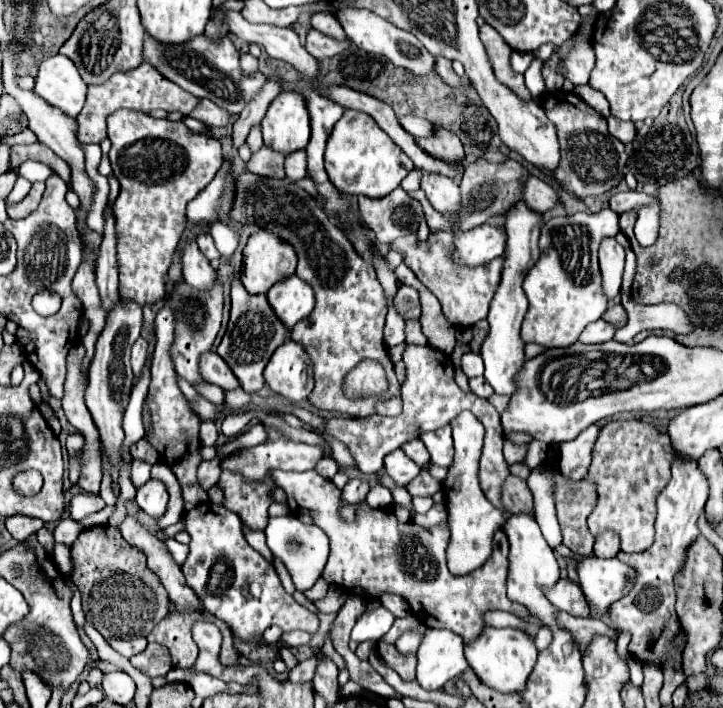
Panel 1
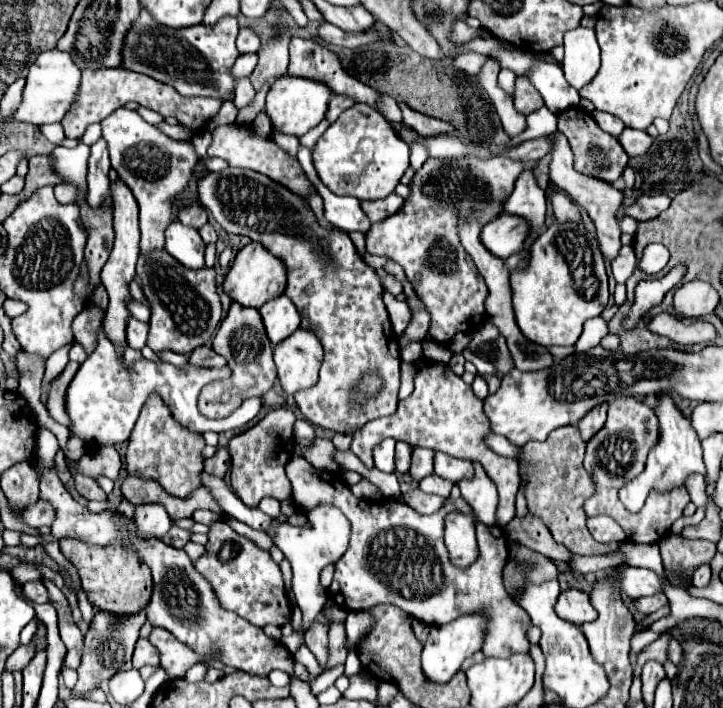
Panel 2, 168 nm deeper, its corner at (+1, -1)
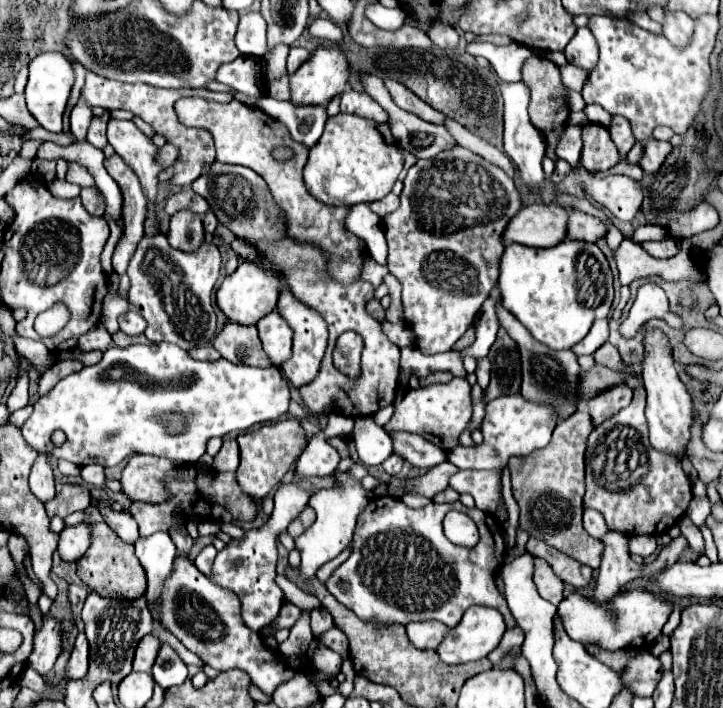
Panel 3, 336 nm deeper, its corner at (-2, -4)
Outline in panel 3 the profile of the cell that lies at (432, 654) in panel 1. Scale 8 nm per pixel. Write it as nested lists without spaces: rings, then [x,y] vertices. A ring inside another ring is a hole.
[[[472,606],[464,612],[462,620],[458,626],[454,626],[444,640],[440,642],[440,646],[436,648],[440,660],[444,664],[464,664],[464,662],[472,662],[472,660],[482,660],[486,658],[500,642],[502,634],[506,630],[504,618],[496,608],[486,608],[486,606]]]

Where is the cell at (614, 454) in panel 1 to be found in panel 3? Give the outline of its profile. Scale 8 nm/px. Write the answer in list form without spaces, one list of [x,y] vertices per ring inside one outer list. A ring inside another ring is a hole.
[[[640,386],[634,390],[630,406],[592,430],[586,448],[584,508],[598,510],[610,530],[620,530],[628,536],[666,532],[686,514],[692,502],[692,488],[678,458],[656,452],[648,442],[644,406],[646,394]]]

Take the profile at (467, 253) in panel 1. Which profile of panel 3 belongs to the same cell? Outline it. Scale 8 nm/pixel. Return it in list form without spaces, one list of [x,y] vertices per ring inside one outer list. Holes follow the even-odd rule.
[[[530,204],[524,206],[506,226],[502,234],[504,246],[510,242],[530,246],[530,248],[548,248],[556,246],[566,238],[566,220],[568,212],[558,204]]]

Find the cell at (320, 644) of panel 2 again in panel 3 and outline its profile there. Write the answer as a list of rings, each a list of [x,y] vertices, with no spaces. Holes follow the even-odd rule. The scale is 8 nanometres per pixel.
[[[320,608],[320,610],[312,610],[312,634],[314,638],[318,640],[324,632],[328,632],[330,628],[334,628],[334,622],[332,622],[332,616],[326,608]]]

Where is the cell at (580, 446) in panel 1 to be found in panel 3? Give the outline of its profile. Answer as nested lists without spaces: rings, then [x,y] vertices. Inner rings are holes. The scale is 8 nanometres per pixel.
[[[614,386],[604,394],[598,394],[596,398],[592,398],[592,402],[588,402],[592,424],[598,426],[600,422],[612,418],[622,408],[626,408],[630,400],[632,400],[632,390],[628,386]]]

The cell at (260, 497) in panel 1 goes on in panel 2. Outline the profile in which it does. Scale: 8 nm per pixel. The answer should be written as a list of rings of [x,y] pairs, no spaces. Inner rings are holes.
[[[273,409],[255,427],[229,441],[231,489],[247,507],[257,507],[257,503],[263,497],[273,497],[283,501],[291,495],[291,483],[285,475],[285,465],[293,457],[293,447],[295,447],[293,423],[295,423],[293,411]]]

